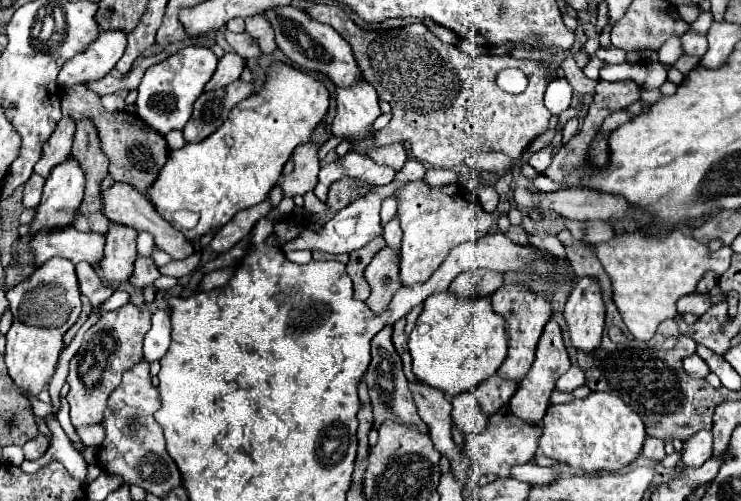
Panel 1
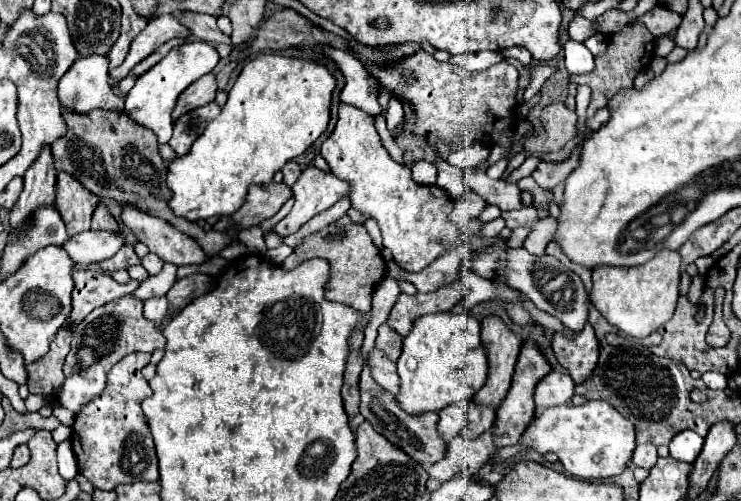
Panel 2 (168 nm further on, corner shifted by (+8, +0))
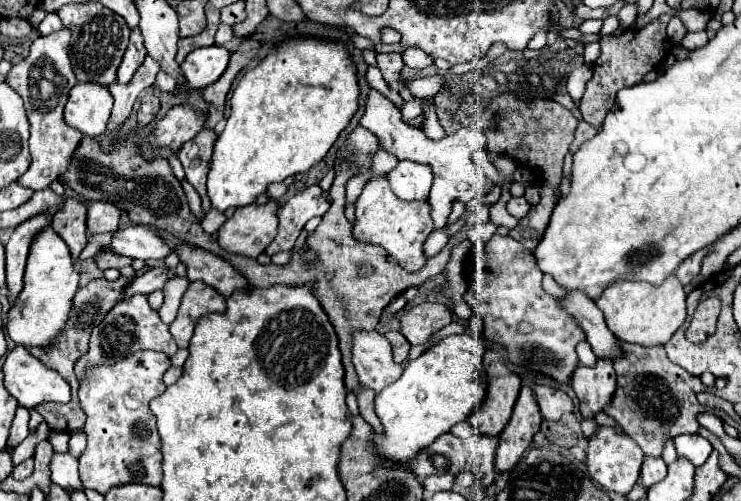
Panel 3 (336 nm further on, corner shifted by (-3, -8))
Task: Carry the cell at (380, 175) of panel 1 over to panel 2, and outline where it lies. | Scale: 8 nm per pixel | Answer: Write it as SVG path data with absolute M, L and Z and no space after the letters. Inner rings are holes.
M308 167L292 185L292 193L292 211L272 229L280 237L298 231L298 227L312 219L316 213L332 207L338 199L348 195L348 185L344 185L344 181L340 181L338 177L332 177L332 173L322 173L316 167Z

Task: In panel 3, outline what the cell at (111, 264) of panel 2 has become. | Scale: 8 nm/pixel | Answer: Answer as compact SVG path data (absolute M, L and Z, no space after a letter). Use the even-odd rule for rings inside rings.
M99 251L95 255L95 261L99 265L101 271L105 269L121 269L121 267L129 267L131 265L131 257L121 257L121 255L115 255L111 251Z

